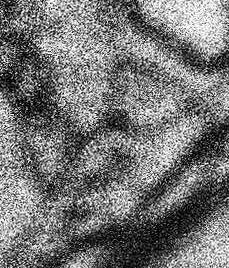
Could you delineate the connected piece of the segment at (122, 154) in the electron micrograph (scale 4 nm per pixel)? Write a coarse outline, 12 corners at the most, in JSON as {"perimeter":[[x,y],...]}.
{"perimeter":[[192,111],[141,133],[89,134],[74,155],[84,179],[127,178],[164,187],[191,158],[208,123]]}

